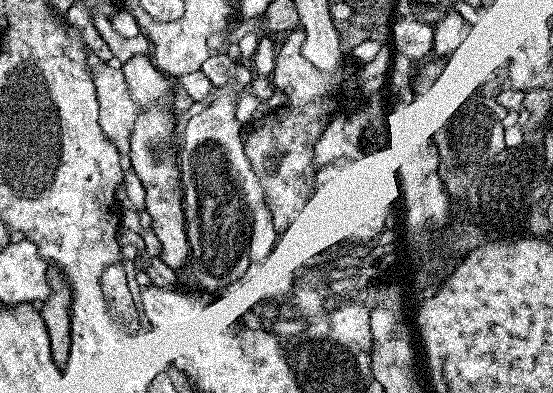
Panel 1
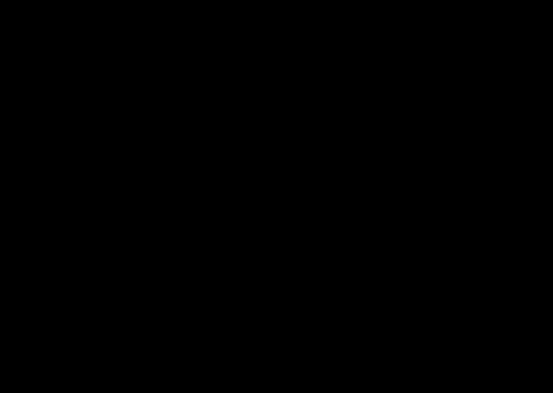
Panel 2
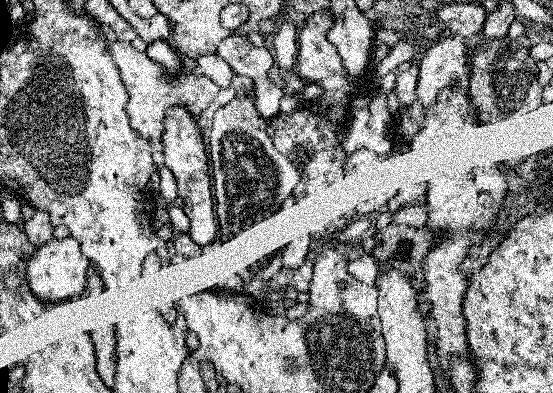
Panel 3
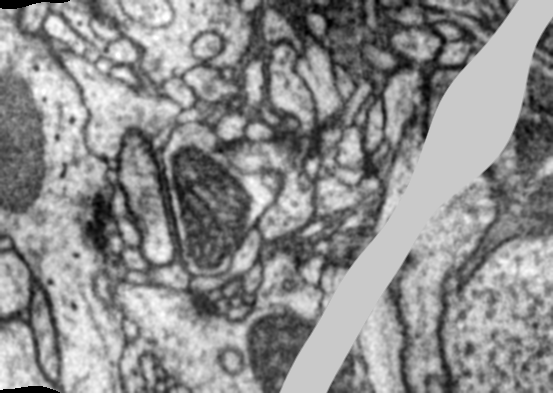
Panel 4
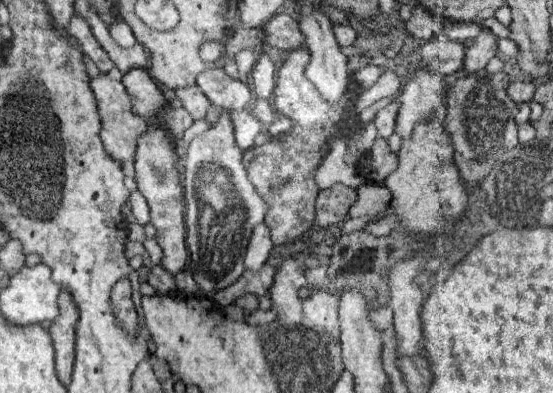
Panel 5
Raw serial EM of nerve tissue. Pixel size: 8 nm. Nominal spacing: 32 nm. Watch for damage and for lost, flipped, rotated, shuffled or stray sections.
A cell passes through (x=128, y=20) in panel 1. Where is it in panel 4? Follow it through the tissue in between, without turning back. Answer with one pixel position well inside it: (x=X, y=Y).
(x=105, y=29)

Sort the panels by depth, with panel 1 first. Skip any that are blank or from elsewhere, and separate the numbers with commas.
1, 5, 3, 4

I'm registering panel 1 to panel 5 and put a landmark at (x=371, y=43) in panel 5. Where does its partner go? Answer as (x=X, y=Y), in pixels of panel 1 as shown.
(x=366, y=19)

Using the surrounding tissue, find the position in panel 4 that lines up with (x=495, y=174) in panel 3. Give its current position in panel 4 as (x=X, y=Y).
(x=486, y=201)

